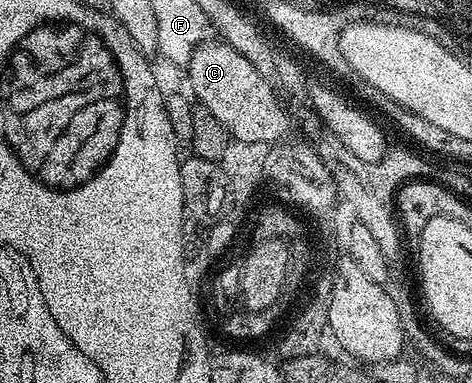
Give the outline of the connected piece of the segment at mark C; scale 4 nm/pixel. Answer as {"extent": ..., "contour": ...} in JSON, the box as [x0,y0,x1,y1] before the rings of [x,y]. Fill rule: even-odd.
{"extent":[186,42,290,146],"contour":[[[205,42],[193,51],[186,67],[188,84],[199,105],[210,110],[214,118],[221,122],[233,141],[261,146],[283,141],[289,134],[290,118],[271,89],[273,83],[258,72],[228,43]]]}

